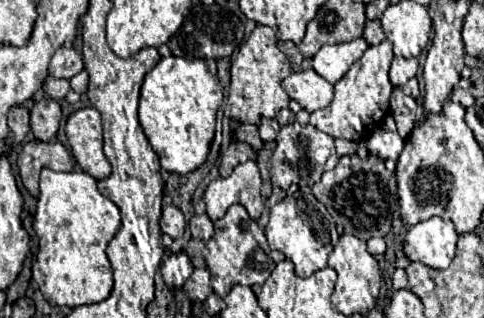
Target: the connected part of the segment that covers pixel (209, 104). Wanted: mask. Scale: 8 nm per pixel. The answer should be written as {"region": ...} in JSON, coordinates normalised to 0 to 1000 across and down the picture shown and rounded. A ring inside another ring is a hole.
{"region":[[[333,182],[300,239],[287,308],[287,384],[345,541],[390,547],[424,509],[442,437],[444,358],[457,321],[461,283],[411,182]]]}

